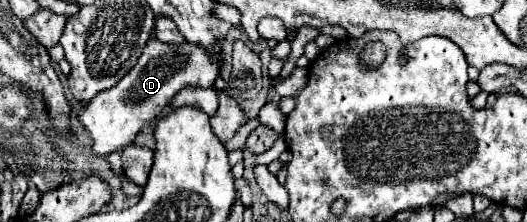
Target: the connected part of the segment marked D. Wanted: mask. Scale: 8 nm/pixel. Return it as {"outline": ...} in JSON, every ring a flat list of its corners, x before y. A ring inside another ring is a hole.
{"outline":[[158,39,146,43,138,63,122,77,112,89,98,93,90,99,78,113,80,123,90,131,96,155,108,155,112,151,124,149,136,137,136,133,154,117,162,113,172,95,176,95,184,85,210,87,218,79,218,67,212,63,210,55,202,47,192,47,184,43,182,47,170,47]]}

